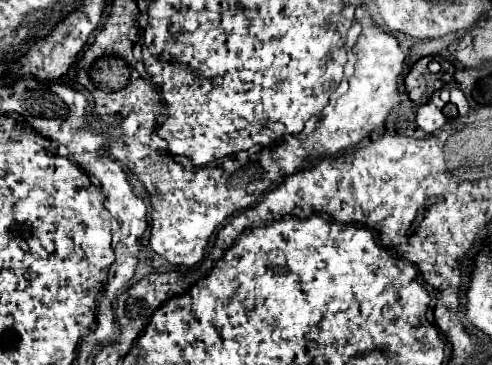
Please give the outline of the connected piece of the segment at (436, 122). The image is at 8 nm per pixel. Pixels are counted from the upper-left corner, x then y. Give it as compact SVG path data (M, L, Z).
M430 101L430 103L422 105L422 107L418 107L416 123L418 123L418 127L420 127L422 131L434 133L436 129L440 129L440 127L446 123L446 117L444 117L444 113L440 111L440 107L438 107L434 101Z

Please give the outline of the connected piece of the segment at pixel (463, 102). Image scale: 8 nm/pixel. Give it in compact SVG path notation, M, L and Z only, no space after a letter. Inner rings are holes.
M457 88L450 89L449 93L450 102L453 102L456 105L459 115L466 115L469 111L470 106L464 93Z

